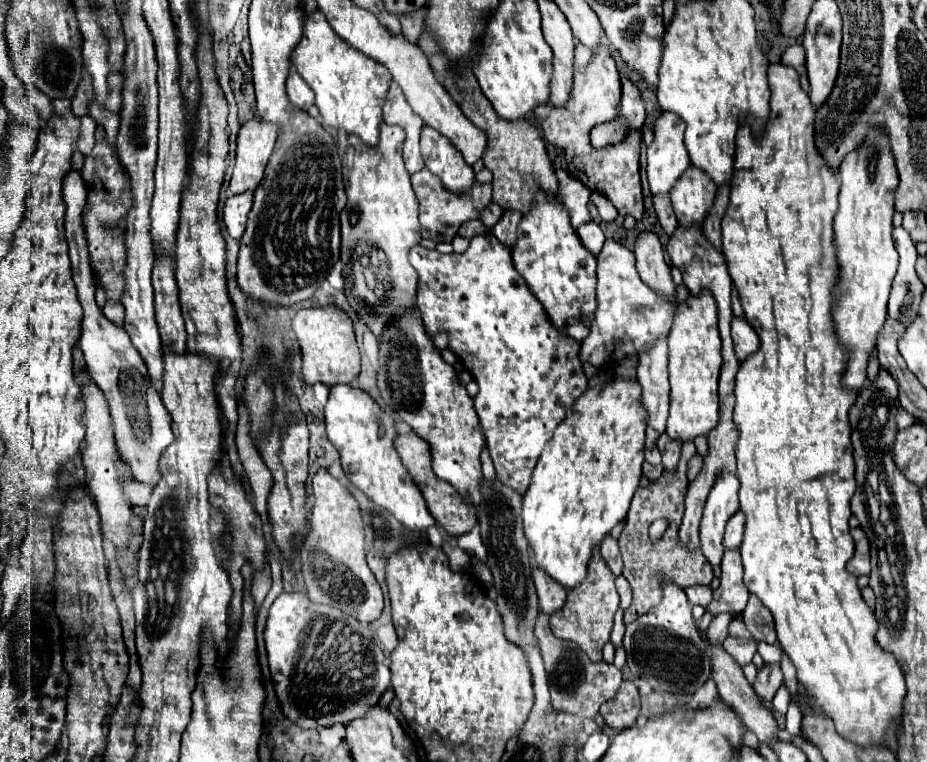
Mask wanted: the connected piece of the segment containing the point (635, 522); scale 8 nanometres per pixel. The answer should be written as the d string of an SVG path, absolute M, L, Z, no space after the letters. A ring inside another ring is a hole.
M684 443L678 469L674 473L662 473L662 477L656 483L650 483L648 489L638 489L632 499L632 505L630 505L630 511L626 517L626 525L618 539L620 553L624 559L622 575L628 579L632 593L634 593L632 605L624 611L624 625L630 625L634 619L648 613L652 607L656 607L662 601L664 581L672 581L672 583L680 585L682 589L686 589L686 587L698 585L698 583L710 585L710 581L714 579L712 565L708 561L704 563L704 559L706 559L704 555L700 555L698 551L684 551L684 547L678 545L678 527L682 523L684 497L686 497L686 487L688 487L686 463L694 455L696 455L694 443ZM656 517L666 517L668 529L662 535L662 539L656 545L652 545L650 537L648 537L648 527Z

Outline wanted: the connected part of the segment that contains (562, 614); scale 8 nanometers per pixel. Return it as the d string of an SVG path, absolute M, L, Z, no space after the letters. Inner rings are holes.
M596 551L596 555L592 555L592 563L588 565L588 583L584 583L584 587L576 587L576 591L568 591L568 599L562 611L550 615L552 633L558 639L578 643L592 661L602 661L602 647L610 641L610 631L618 605L620 599L614 587L614 575L600 557L600 551Z

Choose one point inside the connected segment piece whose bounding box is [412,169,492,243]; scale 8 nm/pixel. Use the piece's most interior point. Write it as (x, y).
(442, 212)

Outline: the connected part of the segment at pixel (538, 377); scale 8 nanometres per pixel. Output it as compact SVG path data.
M490 231L470 239L470 247L464 253L442 255L436 249L422 245L412 247L410 263L420 275L416 307L424 321L424 329L430 337L438 333L448 335L448 349L462 361L464 369L474 377L480 391L474 397L474 407L488 441L488 451L494 461L498 479L524 495L536 461L544 445L552 439L556 425L566 417L572 403L588 389L588 379L582 371L582 363L576 355L578 343L560 339L556 329L548 323L538 299L530 295L528 285L512 265L510 249L502 245Z

